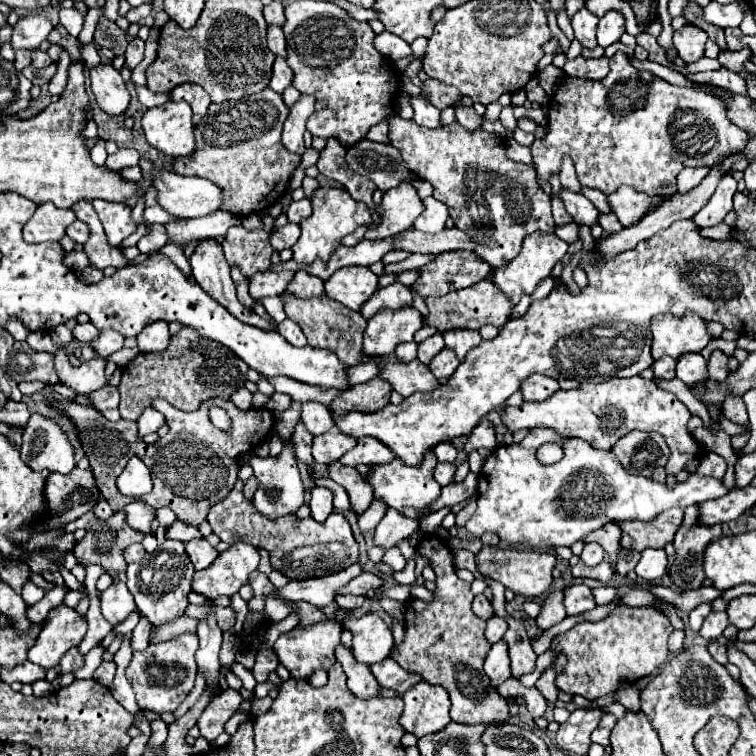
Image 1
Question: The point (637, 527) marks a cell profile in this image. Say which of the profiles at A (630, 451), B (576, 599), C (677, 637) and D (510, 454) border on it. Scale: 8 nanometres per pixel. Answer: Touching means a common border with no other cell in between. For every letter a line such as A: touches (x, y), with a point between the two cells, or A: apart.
A: apart
B: apart
C: apart
D: touches (652, 519)

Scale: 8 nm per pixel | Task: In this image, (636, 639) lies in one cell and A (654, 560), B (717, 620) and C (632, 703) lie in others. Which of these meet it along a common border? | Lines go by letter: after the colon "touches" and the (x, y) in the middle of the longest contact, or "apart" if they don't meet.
A: apart
B: apart
C: touches (624, 684)

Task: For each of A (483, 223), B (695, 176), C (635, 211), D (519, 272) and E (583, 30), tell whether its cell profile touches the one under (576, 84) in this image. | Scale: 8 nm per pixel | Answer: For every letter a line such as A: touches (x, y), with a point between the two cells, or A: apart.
A: touches (534, 172)
B: touches (686, 167)
C: touches (639, 191)
D: apart
E: apart

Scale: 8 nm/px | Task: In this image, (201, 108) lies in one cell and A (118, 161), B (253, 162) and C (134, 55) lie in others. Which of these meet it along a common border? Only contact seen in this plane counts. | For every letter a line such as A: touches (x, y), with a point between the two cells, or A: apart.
A: apart
B: touches (204, 115)
C: apart

